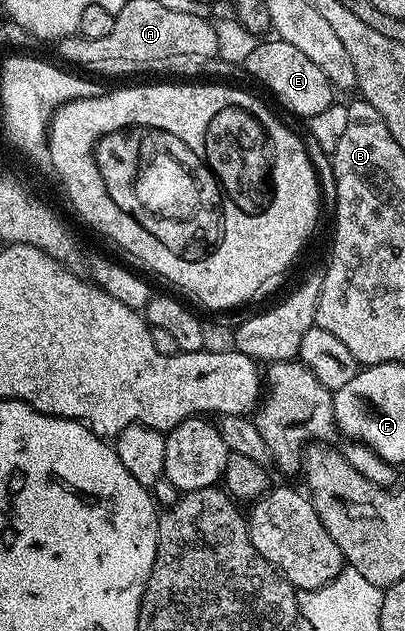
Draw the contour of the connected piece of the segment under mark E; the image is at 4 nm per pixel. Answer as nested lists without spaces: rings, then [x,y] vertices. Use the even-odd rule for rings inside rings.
[[[279,39],[261,40],[242,64],[242,69],[256,81],[261,81],[286,108],[297,113],[301,119],[307,119],[326,111],[334,104],[334,90],[330,79],[322,75],[319,67],[302,51],[297,51],[291,43]]]

